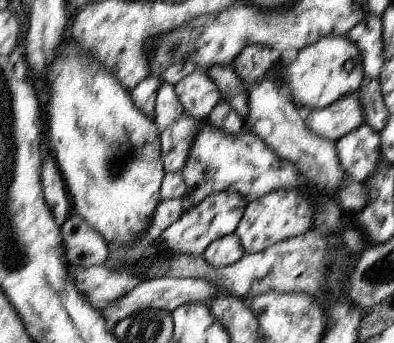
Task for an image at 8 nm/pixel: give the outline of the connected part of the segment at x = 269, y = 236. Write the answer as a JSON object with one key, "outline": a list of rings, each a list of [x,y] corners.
{"outline":[[[303,190],[275,191],[246,203],[242,219],[233,234],[240,238],[245,255],[260,253],[273,247],[274,244],[293,239],[309,231],[313,226],[313,210],[312,199]]]}

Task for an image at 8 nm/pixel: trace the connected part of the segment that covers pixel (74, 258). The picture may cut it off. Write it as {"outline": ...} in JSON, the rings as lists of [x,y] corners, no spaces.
{"outline":[[[75,212],[61,225],[61,236],[72,268],[104,265],[110,258],[110,245]]]}

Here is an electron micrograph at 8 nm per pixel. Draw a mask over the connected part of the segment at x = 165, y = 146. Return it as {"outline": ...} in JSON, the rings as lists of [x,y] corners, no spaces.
{"outline":[[[184,114],[173,126],[161,130],[161,156],[164,158],[165,173],[176,173],[185,168],[203,123]]]}

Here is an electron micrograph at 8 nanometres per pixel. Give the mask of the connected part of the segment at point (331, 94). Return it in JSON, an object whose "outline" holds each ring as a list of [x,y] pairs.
{"outline":[[[330,36],[321,39],[318,43],[309,47],[302,48],[297,58],[288,66],[286,66],[286,74],[284,74],[284,84],[289,85],[293,93],[293,104],[303,112],[309,110],[324,109],[330,107],[333,103],[337,103],[344,96],[355,94],[365,80],[364,58],[362,57],[359,46],[353,44],[348,36]]]}

